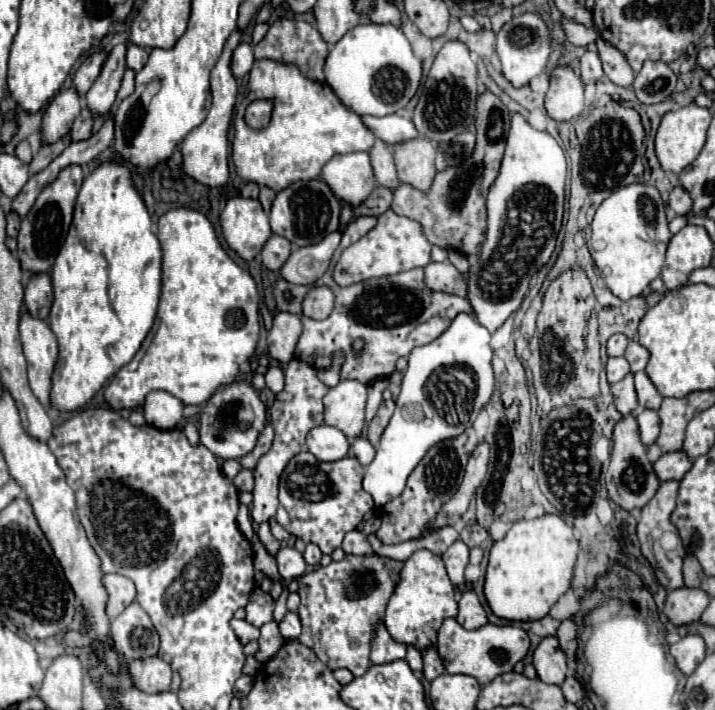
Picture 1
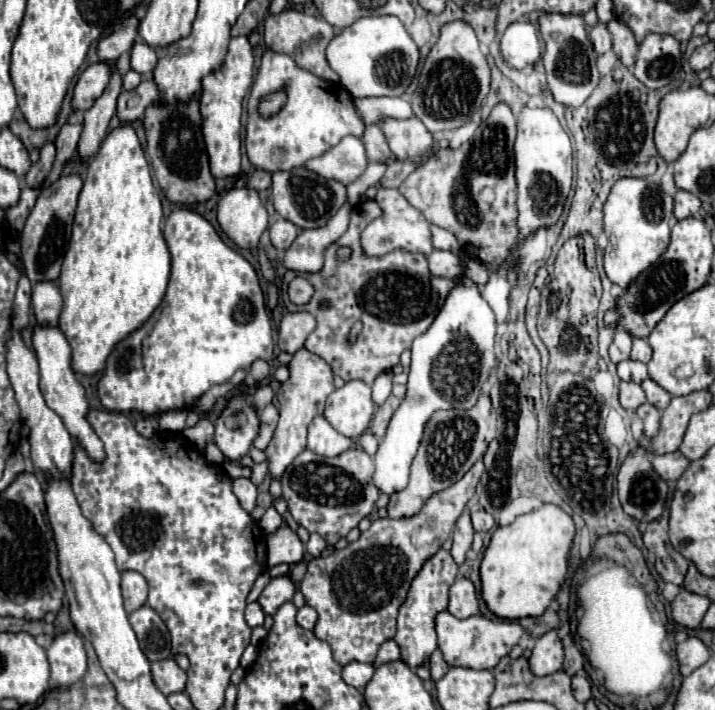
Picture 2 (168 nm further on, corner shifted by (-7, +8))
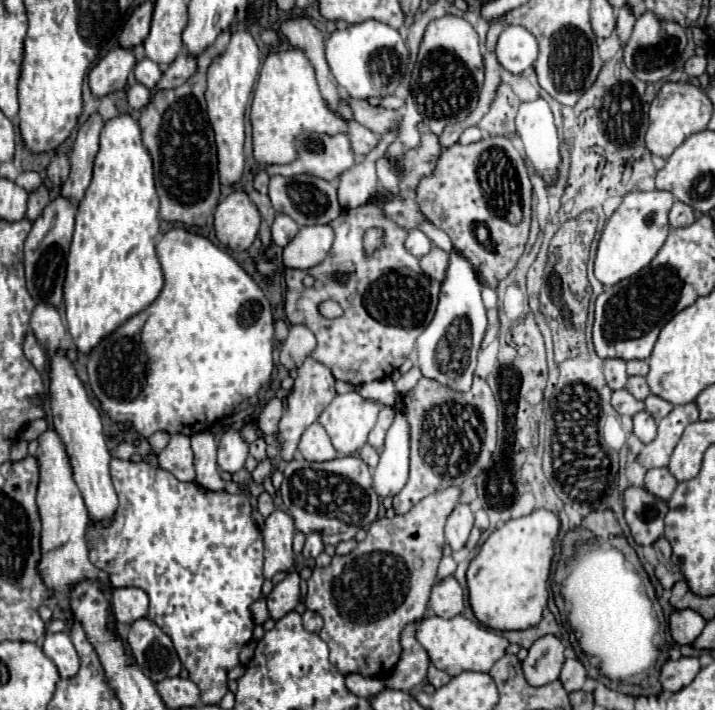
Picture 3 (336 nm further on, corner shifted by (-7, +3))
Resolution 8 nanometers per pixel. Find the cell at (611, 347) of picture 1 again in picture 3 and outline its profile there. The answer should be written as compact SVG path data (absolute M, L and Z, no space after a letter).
M604 361L604 377L606 377L606 383L612 391L616 389L622 389L626 385L626 361Z

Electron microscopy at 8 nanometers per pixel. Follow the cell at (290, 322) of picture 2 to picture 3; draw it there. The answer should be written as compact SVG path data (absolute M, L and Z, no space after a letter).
M290 325L290 333L280 349L280 363L286 367L286 371L298 369L304 359L314 351L316 337L314 333L304 325Z

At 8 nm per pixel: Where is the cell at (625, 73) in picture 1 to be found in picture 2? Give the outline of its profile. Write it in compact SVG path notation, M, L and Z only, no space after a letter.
M610 20L608 32L612 34L612 50L616 52L616 56L626 68L632 68L638 54L638 44L632 36L632 30L626 24L620 24L620 20Z

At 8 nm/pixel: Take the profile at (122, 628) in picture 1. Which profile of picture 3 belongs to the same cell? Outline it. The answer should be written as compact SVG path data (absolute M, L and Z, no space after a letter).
M140 619L130 625L126 643L142 673L158 683L168 677L178 677L182 663L172 647L170 637L152 621Z

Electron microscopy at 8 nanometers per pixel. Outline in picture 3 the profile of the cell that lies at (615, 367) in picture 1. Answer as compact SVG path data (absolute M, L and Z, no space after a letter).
M630 377L626 383L626 391L632 393L638 401L644 401L650 395L650 389L648 389L644 377Z

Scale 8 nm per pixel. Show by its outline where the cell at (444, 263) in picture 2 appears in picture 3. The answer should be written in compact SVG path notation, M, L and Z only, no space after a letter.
M434 247L428 255L420 259L420 267L426 275L430 275L436 281L444 281L444 273L448 269L448 253Z

